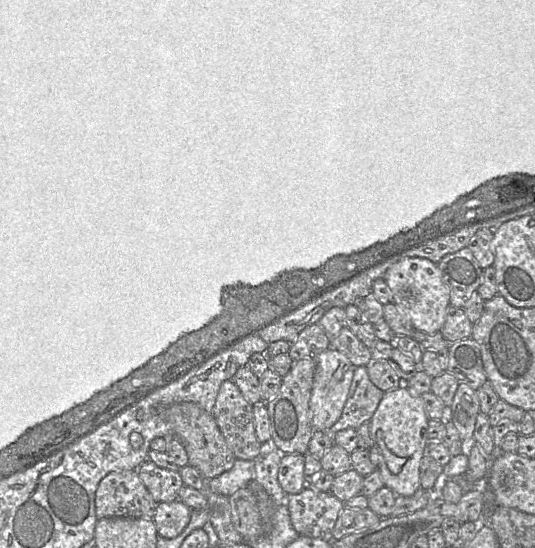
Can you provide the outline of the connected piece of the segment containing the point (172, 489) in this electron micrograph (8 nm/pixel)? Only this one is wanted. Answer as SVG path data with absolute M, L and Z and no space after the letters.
M148 459L138 467L137 474L153 501L157 504L176 501L178 499L179 490L184 486L179 472L160 468Z

